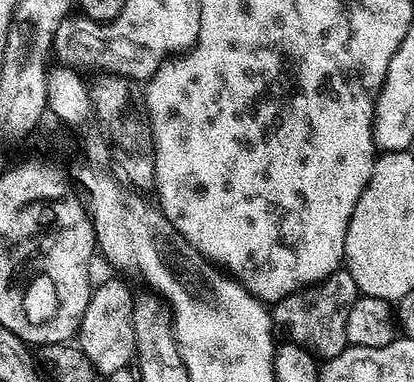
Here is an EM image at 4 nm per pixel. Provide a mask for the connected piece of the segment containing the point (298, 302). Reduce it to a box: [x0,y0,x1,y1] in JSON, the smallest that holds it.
[271,274,358,360]

